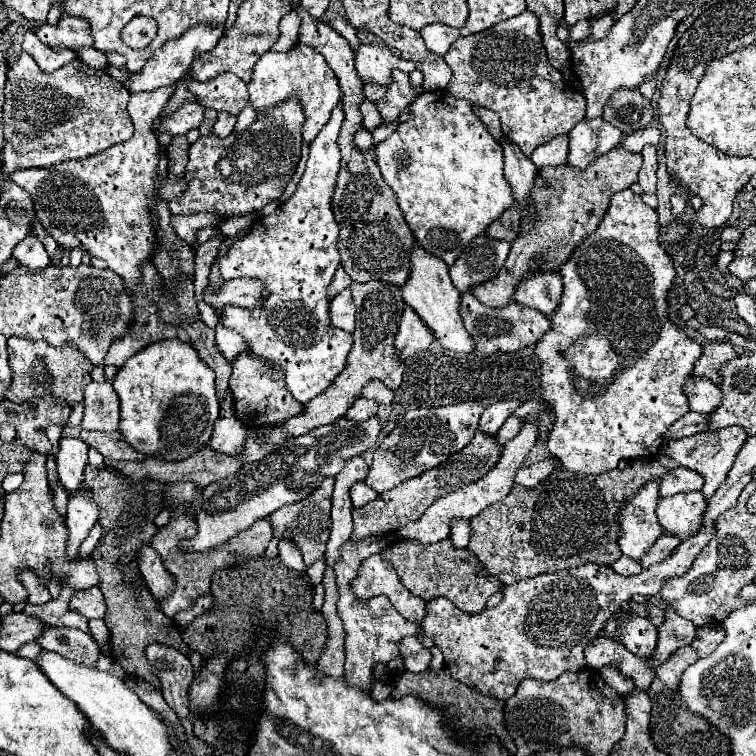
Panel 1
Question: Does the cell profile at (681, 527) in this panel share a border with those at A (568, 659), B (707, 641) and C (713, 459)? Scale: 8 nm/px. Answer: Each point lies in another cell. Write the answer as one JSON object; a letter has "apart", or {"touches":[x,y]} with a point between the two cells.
{"A":{"touches":[691,536]},"B":"apart","C":{"touches":[703,496]}}

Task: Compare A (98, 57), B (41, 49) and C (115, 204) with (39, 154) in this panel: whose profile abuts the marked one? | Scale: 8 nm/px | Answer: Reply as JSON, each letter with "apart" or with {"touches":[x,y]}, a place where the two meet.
{"A":{"touches":[89,65]},"B":{"touches":[42,69]},"C":{"touches":[88,155]}}

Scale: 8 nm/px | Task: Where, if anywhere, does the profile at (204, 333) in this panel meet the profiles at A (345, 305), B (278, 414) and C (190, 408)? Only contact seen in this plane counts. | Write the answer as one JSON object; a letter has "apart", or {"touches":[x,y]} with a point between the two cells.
{"A":"apart","B":{"touches":[229,378]},"C":{"touches":[206,365]}}

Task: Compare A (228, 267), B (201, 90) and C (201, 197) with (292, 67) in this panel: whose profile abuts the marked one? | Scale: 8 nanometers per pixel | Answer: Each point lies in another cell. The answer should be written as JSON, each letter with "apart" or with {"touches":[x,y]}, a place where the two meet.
{"A":{"touches":[326,123]},"B":{"touches":[248,92]},"C":{"touches":[301,107]}}

